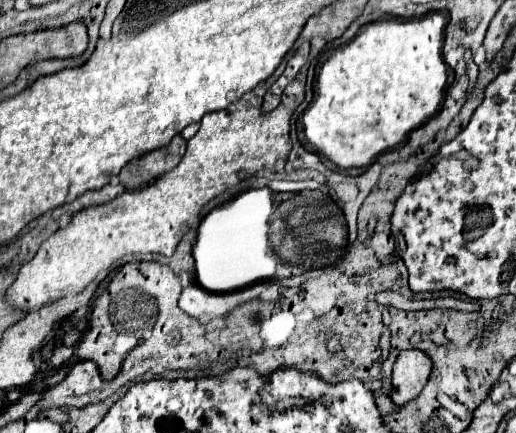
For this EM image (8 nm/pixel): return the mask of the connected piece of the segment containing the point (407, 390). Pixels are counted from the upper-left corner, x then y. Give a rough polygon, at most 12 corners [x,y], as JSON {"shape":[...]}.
{"shape":[[404,350],[392,370],[392,402],[414,400],[428,382],[430,358]]}

